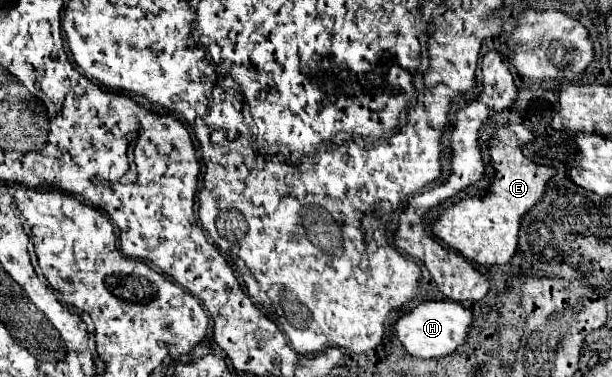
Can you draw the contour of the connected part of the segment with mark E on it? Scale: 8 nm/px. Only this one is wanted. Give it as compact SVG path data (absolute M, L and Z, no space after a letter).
M521 125L521 133L515 135L507 127L499 127L489 141L489 155L493 165L493 177L489 179L489 187L483 197L469 197L451 207L443 209L435 221L431 223L433 233L459 251L465 259L477 265L503 265L509 263L517 249L517 233L521 217L541 199L541 193L553 177L555 169L547 165L539 165L529 161L521 145L529 143L535 135Z

